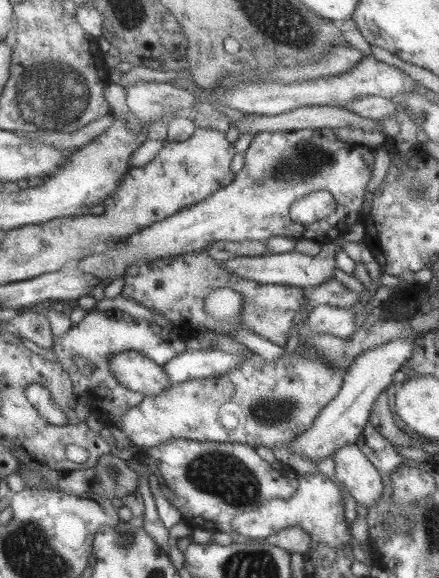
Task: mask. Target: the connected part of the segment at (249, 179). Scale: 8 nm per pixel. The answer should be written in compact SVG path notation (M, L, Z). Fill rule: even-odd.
M319 128L319 129L299 129L299 130L279 130L275 132L271 131L261 131L254 135L249 149L246 151L245 157L245 166L239 173L235 174L235 179L229 185L222 187L217 190L215 194L211 194L207 199L200 201L198 204L188 207L188 209L183 209L180 213L173 214L172 217L165 218L163 221L153 223L152 226L149 226L141 231L138 231L136 234L131 235L126 242L120 242L115 248L102 248L98 250L97 253L87 256L80 261L81 268L89 274L95 274L99 278L103 278L107 283L117 279L118 277L124 278L127 269L129 266L133 266L141 263L150 263L150 261L156 261L156 259L161 259L167 256L177 256L181 254L191 254L193 252L209 251L209 246L217 241L243 241L243 240L257 240L257 241L267 241L269 237L275 237L275 235L285 235L289 238L297 239L309 239L315 240L320 244L326 244L327 242L333 242L335 239L340 236L350 236L352 234L351 224L357 222L360 217L363 217L362 204L363 197L365 195L365 188L369 186L372 178L372 167L367 167L365 161L363 161L362 155L362 146L360 144L349 144L341 139L337 139L335 133L331 128ZM319 190L329 190L337 205L335 205L335 211L331 215L327 216L325 219L321 219L312 224L300 224L296 221L293 221L290 218L290 208L293 205L293 202L301 197L308 196L313 192L318 192Z

